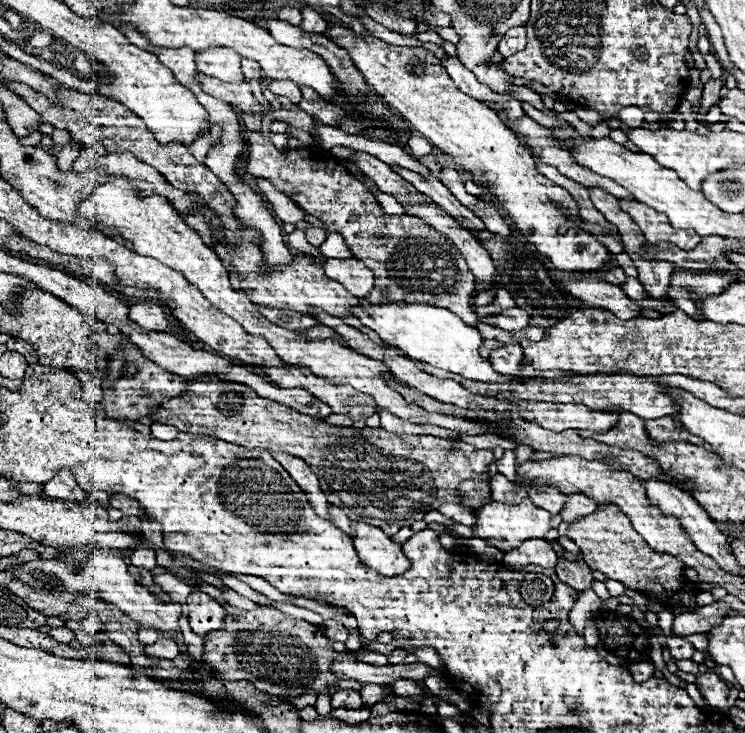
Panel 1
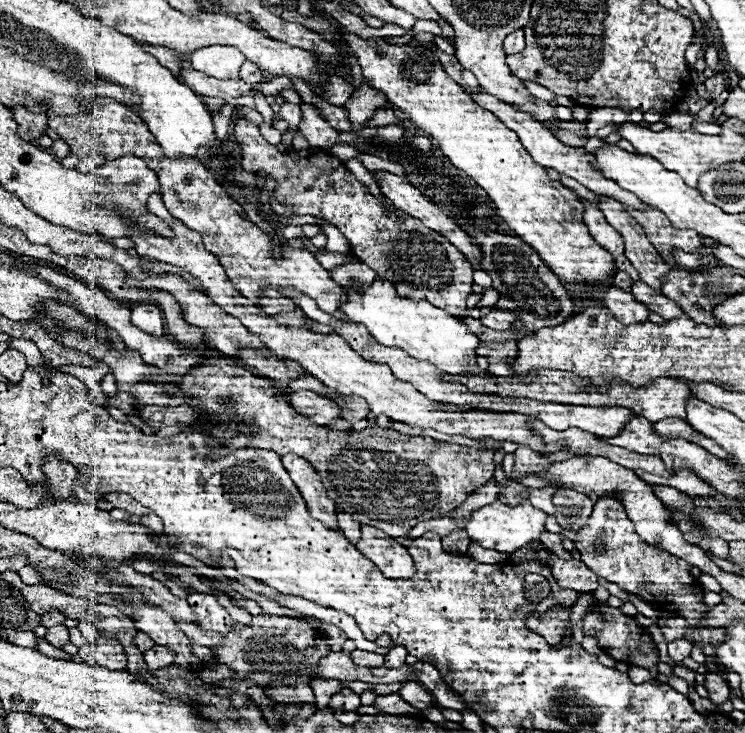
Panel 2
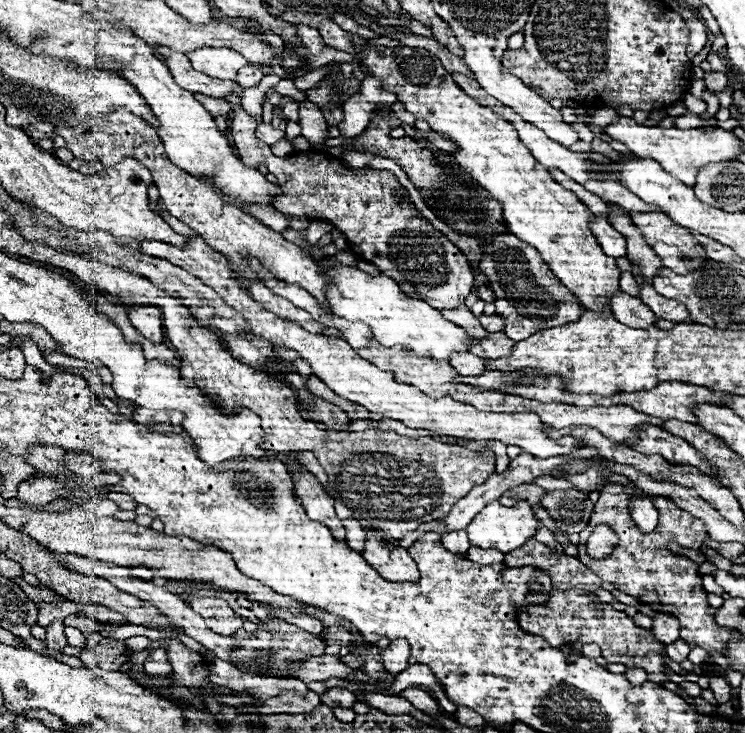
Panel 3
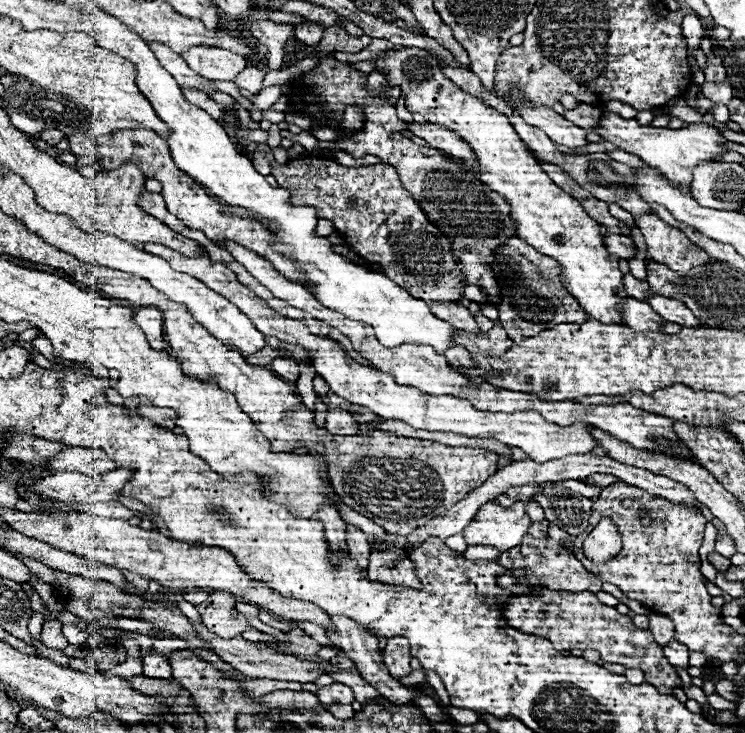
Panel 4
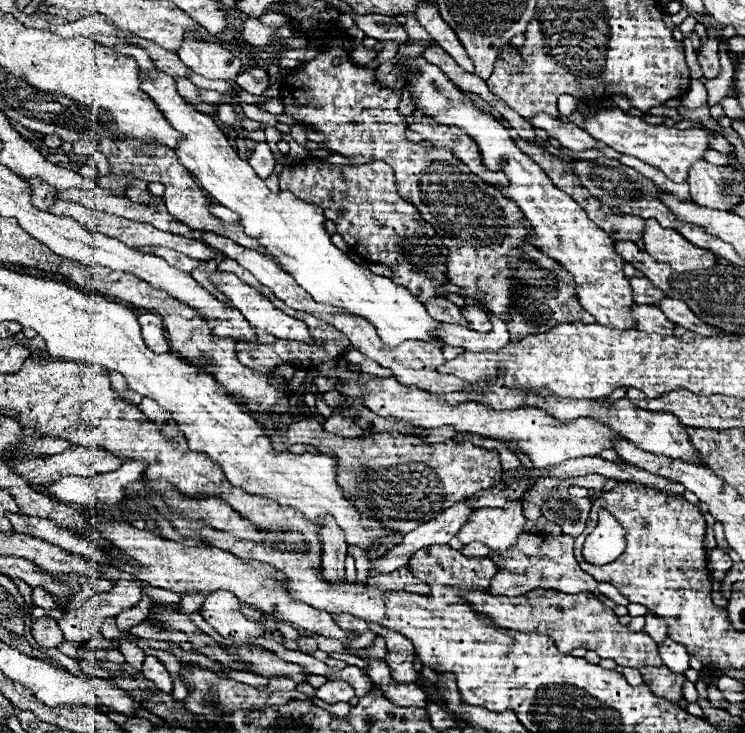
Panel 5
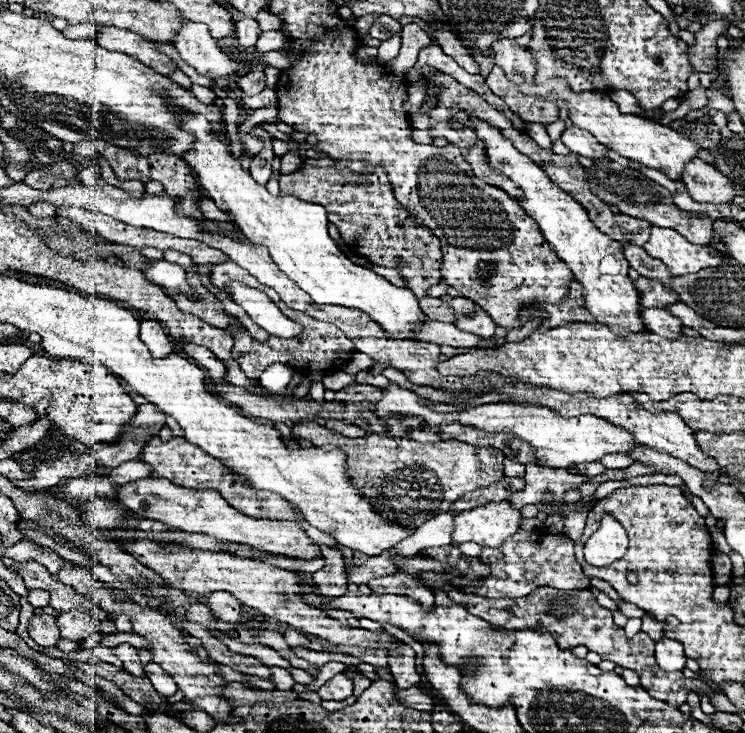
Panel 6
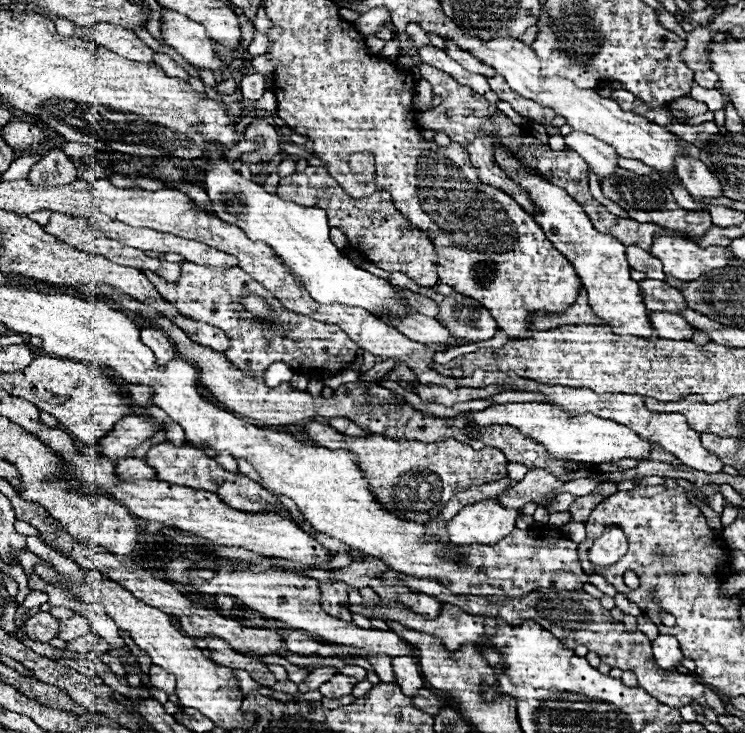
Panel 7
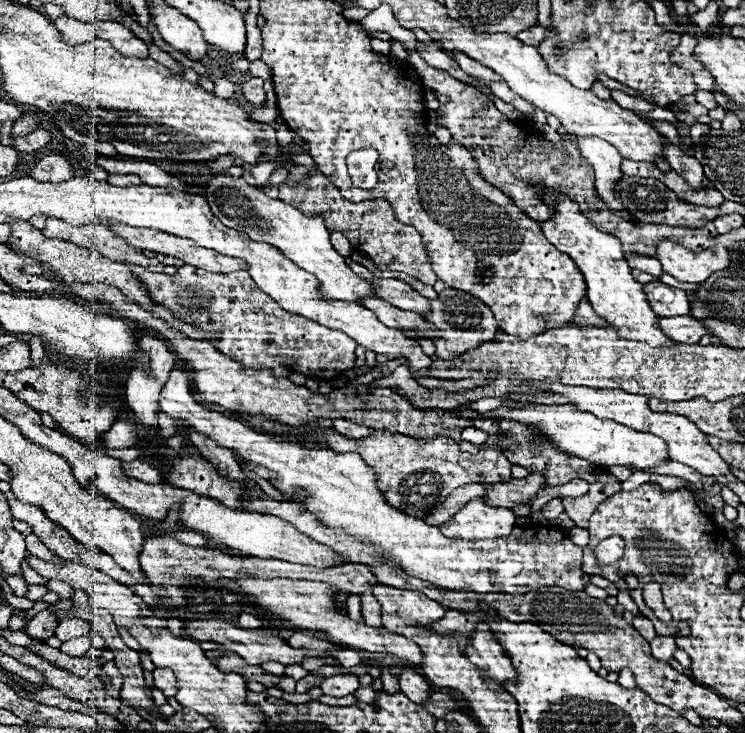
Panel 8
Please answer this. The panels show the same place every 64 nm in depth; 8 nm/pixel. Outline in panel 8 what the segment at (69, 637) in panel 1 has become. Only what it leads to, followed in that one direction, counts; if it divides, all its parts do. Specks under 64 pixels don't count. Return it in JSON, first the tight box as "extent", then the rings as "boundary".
{"extent":[26,610,58,642],"boundary":[[[44,610],[44,612],[38,612],[38,614],[28,622],[26,634],[28,634],[30,638],[36,638],[36,640],[46,642],[48,638],[54,636],[56,626],[58,626],[58,618],[54,616],[54,612]]]}

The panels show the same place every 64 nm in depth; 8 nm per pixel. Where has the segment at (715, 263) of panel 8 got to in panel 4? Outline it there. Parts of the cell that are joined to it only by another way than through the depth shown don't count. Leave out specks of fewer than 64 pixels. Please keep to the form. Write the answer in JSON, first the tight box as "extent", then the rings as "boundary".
{"extent":[634,216,710,274],"boundary":[[[634,216],[648,246],[648,256],[654,262],[666,264],[670,270],[686,274],[696,266],[710,262],[710,256],[692,244],[686,234],[658,220],[658,216]]]}

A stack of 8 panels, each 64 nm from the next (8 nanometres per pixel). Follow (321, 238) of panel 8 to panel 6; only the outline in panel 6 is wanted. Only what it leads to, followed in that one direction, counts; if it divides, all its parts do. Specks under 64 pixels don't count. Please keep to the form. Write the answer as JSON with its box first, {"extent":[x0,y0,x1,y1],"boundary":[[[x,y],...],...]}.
{"extent":[182,116,426,338],"boundary":[[[184,116],[182,128],[196,136],[194,150],[184,152],[182,158],[196,170],[208,196],[222,212],[232,216],[232,222],[250,242],[268,246],[270,256],[280,270],[308,292],[316,304],[358,308],[372,316],[372,320],[376,320],[388,334],[398,338],[414,336],[412,328],[426,320],[418,308],[418,298],[408,288],[398,288],[372,270],[350,262],[328,236],[328,220],[322,206],[302,202],[294,196],[272,196],[262,184],[254,182],[246,170],[242,170],[228,146],[210,134],[210,122],[204,116]]]}

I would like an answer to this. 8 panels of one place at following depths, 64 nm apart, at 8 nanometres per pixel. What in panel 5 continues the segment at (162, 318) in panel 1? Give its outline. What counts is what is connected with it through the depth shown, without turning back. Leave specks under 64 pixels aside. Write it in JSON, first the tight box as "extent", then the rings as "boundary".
{"extent":[138,314,170,354],"boundary":[[[140,314],[138,320],[140,320],[142,336],[144,336],[144,342],[148,344],[148,348],[152,348],[152,352],[156,352],[156,354],[170,352],[170,344],[164,336],[162,318],[156,314]]]}

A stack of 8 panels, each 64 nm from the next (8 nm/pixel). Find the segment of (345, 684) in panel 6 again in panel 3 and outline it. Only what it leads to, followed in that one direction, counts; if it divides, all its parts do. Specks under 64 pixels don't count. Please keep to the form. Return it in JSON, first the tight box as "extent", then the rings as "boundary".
{"extent":[322,688,356,708],"boundary":[[[330,688],[322,694],[322,702],[330,708],[352,708],[356,696],[346,688]]]}

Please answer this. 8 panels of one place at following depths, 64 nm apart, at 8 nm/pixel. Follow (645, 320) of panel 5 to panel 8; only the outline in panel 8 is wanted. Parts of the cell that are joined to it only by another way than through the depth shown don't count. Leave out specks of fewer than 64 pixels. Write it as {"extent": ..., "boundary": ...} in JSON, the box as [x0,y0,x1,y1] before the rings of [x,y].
{"extent":[660,316,712,344],"boundary":[[[674,316],[674,318],[660,318],[660,328],[672,340],[682,344],[696,344],[702,336],[712,334],[708,326],[700,324],[700,320],[692,316]]]}

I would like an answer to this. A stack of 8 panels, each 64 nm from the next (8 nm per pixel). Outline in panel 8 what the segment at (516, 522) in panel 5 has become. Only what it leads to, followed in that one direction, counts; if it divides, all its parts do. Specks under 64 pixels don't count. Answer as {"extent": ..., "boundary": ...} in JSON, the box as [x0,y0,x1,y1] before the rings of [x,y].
{"extent":[440,498,514,540],"boundary":[[[478,498],[468,502],[448,522],[440,524],[440,530],[448,538],[458,536],[462,540],[486,540],[508,536],[514,528],[514,522],[514,512],[508,512],[506,508],[486,506]]]}

